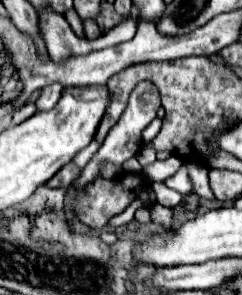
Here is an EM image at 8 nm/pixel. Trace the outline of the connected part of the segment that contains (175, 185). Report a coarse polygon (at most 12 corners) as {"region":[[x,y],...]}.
{"region":[[184,165],[164,183],[182,195],[192,191]]}

